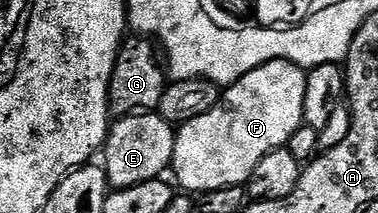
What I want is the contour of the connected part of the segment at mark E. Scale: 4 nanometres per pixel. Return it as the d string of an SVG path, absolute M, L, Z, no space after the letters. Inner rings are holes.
M156 111L131 113L129 117L117 118L106 136L104 168L106 180L115 190L131 189L149 181L159 180L162 173L174 164L175 126L165 121Z

